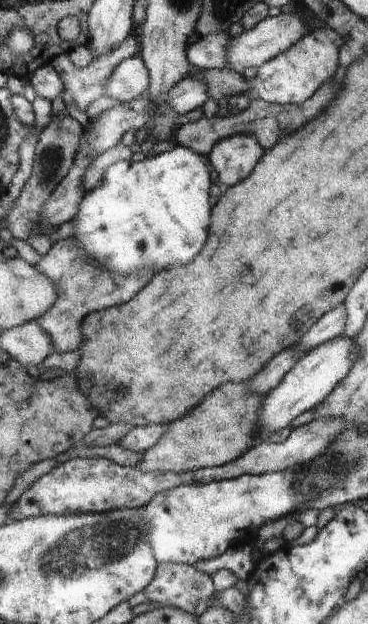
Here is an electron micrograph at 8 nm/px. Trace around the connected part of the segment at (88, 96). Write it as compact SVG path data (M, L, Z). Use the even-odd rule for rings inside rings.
M130 35L126 38L124 45L118 46L118 48L116 50L112 50L110 54L102 54L100 58L96 58L96 60L93 60L88 64L88 66L84 66L84 68L74 66L74 64L72 64L72 60L68 58L67 54L61 54L54 58L51 65L54 67L54 70L58 72L65 90L68 91L70 96L72 96L72 101L67 103L67 108L61 116L69 114L69 112L75 108L85 112L86 108L88 108L94 100L98 100L106 95L106 82L110 80L110 76L114 74L114 70L118 68L118 64L127 58L138 56L136 54L140 54L140 47L137 45L136 38Z

